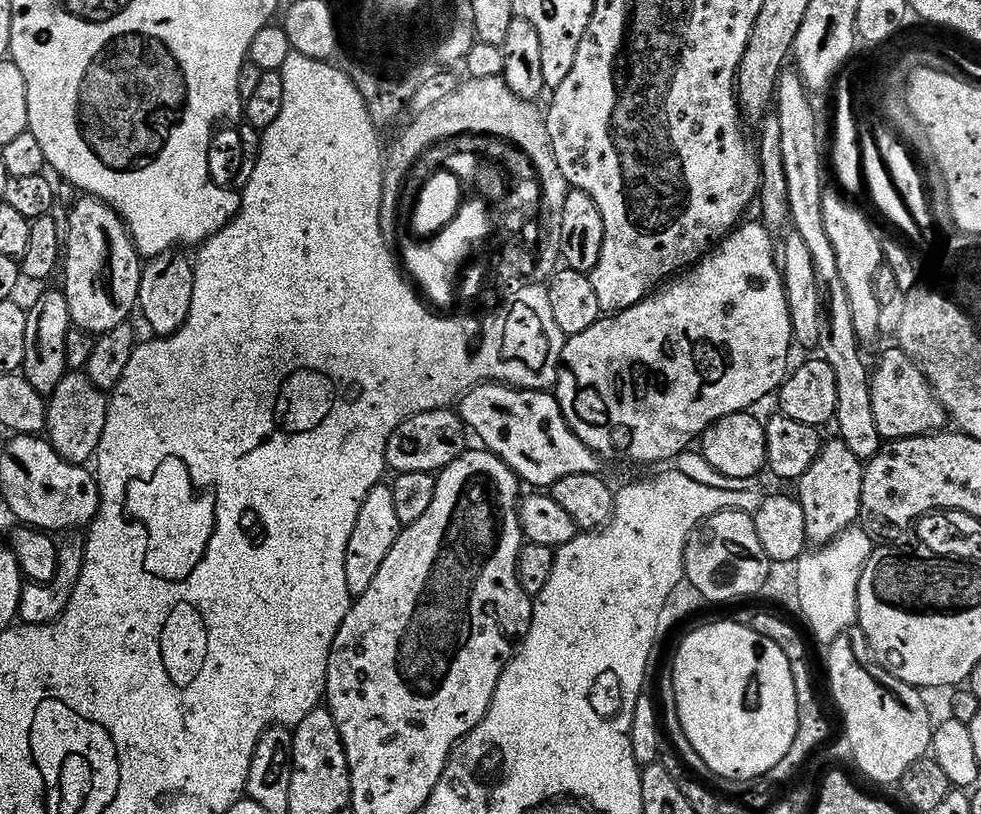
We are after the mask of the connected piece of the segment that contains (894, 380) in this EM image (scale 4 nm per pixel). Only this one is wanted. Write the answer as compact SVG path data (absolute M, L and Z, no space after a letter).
M891 346L880 356L880 365L871 377L872 409L876 429L880 437L892 440L917 434L935 433L946 424L946 413L933 388L906 354L897 346Z

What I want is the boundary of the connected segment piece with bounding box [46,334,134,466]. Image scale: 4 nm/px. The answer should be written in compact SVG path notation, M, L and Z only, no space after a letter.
M120 334L101 335L93 346L86 374L83 371L65 372L56 391L51 393L46 404L46 436L53 450L69 464L86 466L93 461L105 432L110 403L109 397L103 396L96 388L101 388L105 394L116 389L128 359L132 357L133 347L133 339L122 338Z

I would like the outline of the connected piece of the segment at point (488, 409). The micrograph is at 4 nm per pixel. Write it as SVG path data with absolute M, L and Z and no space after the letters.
M480 382L473 392L464 396L464 401L458 407L459 419L468 416L468 420L476 420L476 428L480 432L488 432L488 442L484 447L492 444L489 452L499 456L521 481L533 484L533 489L548 490L562 478L571 476L590 476L588 468L592 468L592 456L588 456L588 445L582 443L578 434L564 417L564 406L551 391L533 390L530 388L514 388L503 382Z

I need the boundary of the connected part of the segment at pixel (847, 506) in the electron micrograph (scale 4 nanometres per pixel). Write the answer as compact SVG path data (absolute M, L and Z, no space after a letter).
M835 439L823 445L822 454L816 457L816 462L796 482L796 499L808 520L808 535L815 539L817 536L820 542L838 535L843 528L855 525L860 515L864 464L861 457L858 454L856 456L857 451L846 440Z

